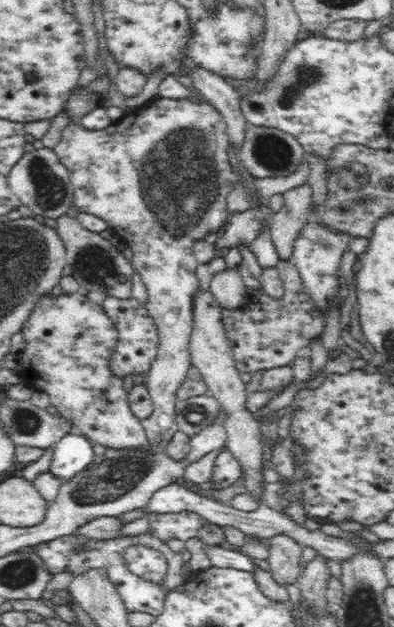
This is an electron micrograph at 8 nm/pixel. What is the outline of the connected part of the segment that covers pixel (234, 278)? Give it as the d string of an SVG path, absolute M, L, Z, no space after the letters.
M228 268L212 276L209 290L221 308L233 310L241 306L247 288L239 269Z

